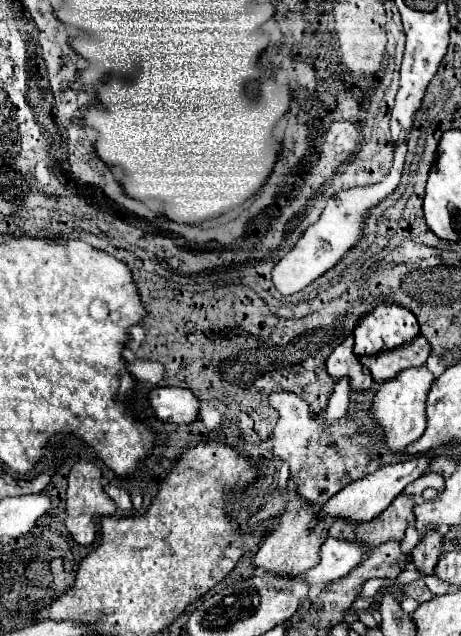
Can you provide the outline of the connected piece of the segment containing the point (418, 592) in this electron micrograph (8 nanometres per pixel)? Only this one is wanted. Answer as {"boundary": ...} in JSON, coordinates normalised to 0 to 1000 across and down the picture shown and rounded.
{"boundary":[[[911,909],[911,912],[902,912],[902,915],[876,918],[872,931],[876,931],[881,937],[898,940],[902,947],[924,947],[924,943],[933,943],[933,928],[924,925],[924,918],[920,918],[920,912],[915,912],[915,909]]]}

